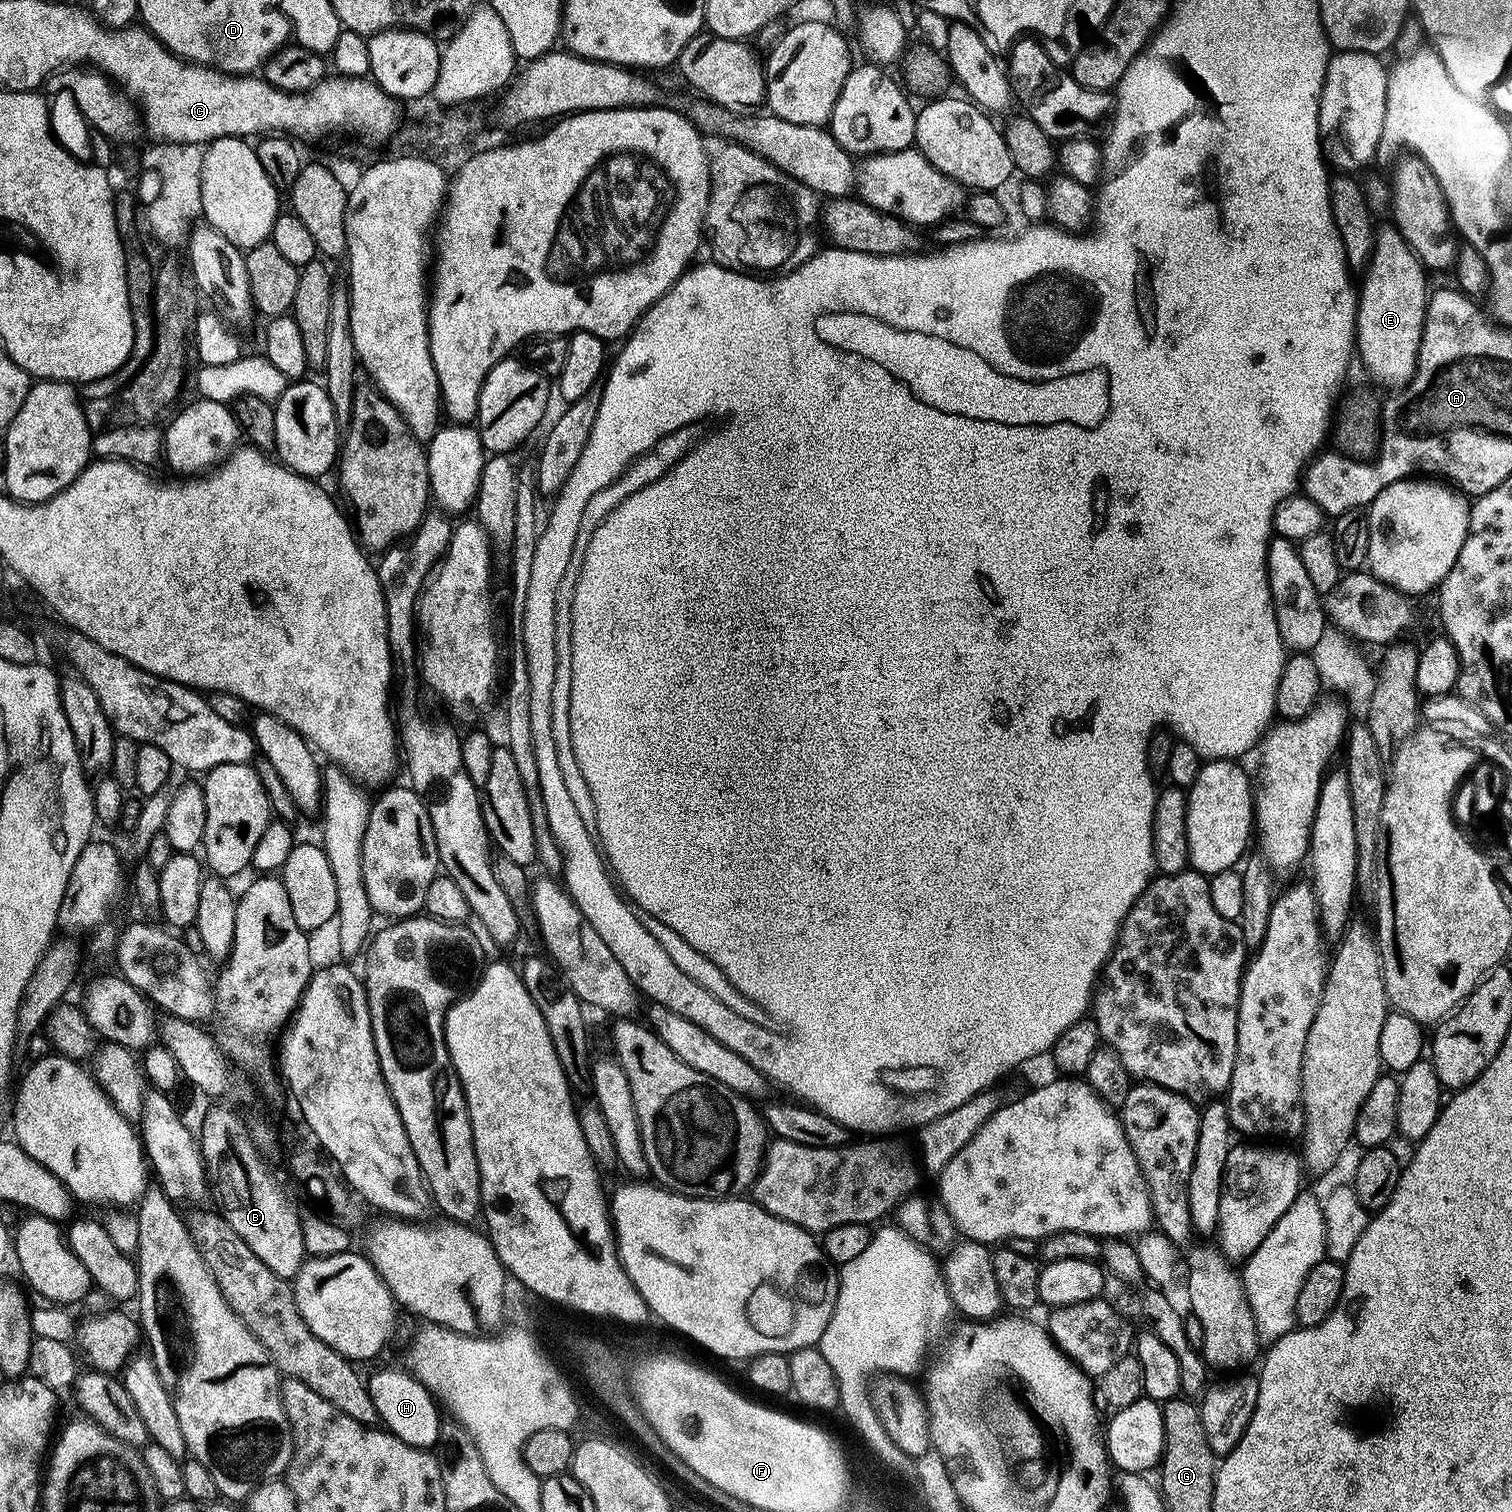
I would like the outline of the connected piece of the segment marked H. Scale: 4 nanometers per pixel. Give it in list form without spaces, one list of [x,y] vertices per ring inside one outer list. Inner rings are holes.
[[[380,1368],[372,1377],[367,1377],[368,1393],[374,1402],[374,1410],[380,1415],[380,1424],[410,1446],[435,1449],[440,1444],[442,1419],[442,1413],[436,1409],[437,1397],[411,1372],[400,1368]]]

